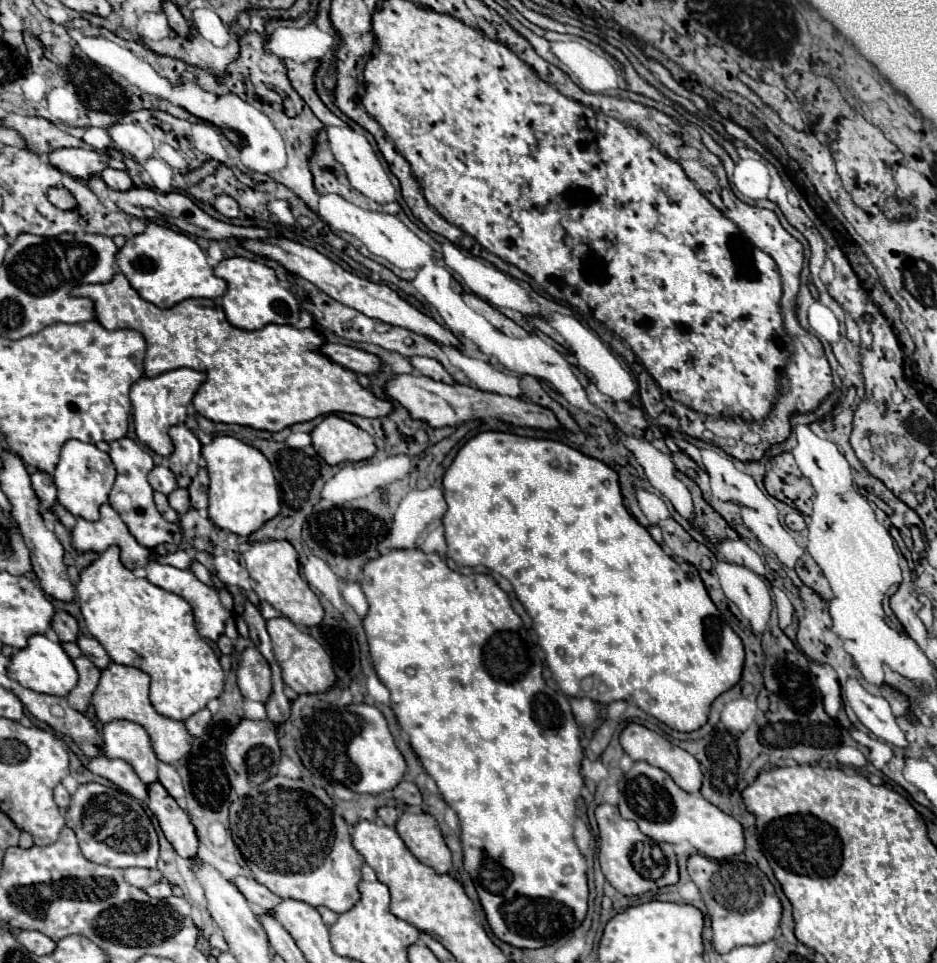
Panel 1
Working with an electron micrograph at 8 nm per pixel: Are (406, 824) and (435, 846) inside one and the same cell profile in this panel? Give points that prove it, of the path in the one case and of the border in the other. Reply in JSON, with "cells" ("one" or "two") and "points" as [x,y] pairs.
{"cells":"one","points":[[418,837]]}

